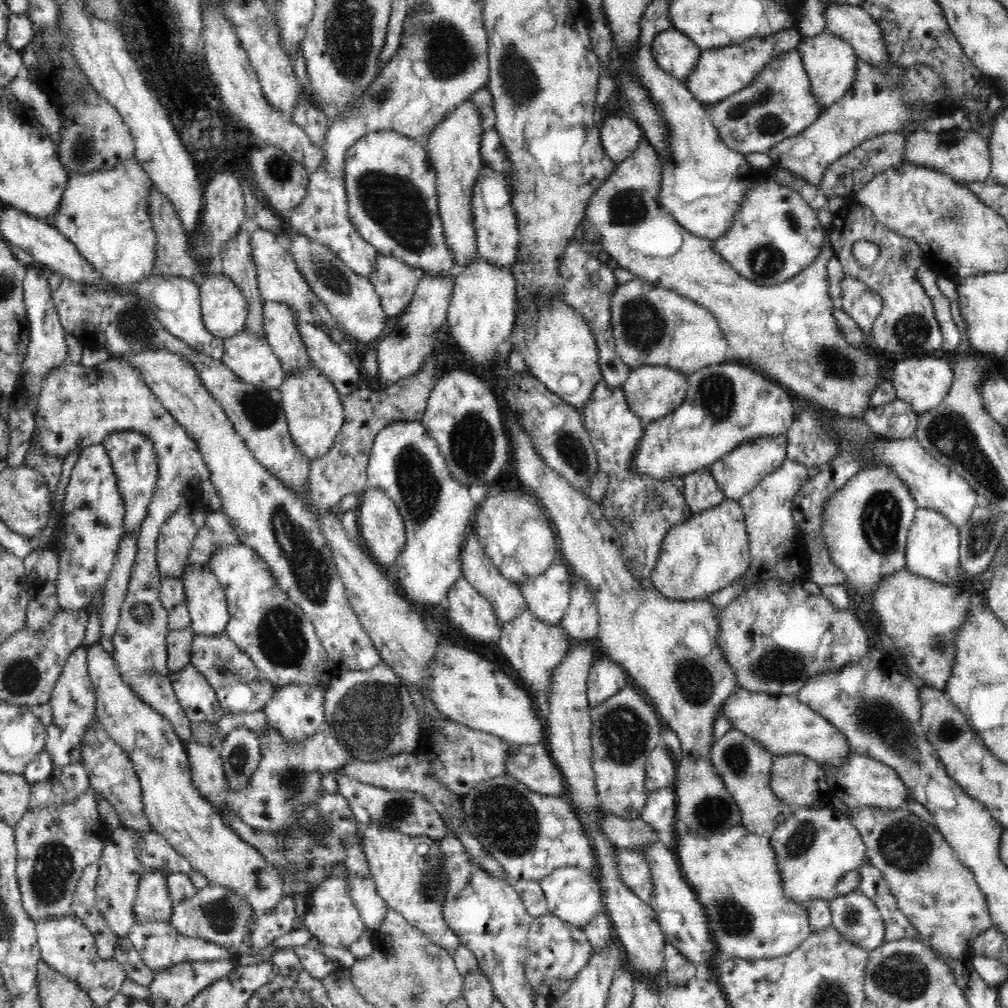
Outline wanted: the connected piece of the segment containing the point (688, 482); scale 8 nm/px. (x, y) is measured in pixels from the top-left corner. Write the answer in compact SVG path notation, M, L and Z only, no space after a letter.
M710 468L685 476L685 500L693 514L700 514L724 503L724 492L713 479Z

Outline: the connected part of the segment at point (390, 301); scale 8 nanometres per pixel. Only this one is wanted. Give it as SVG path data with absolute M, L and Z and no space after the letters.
M377 254L369 279L388 317L401 315L410 304L419 283L420 273L395 256Z

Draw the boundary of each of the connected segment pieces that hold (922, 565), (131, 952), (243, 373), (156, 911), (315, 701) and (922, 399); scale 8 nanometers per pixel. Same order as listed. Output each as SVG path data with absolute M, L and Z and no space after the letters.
M918 508L915 519L907 534L906 565L907 570L916 576L930 579L943 584L964 582L966 574L960 567L959 529L939 512Z
M127 937L119 938L112 960L118 961L125 969L127 978L136 984L144 987L152 984L153 974L148 971L148 966Z
M244 331L224 339L224 354L221 361L242 381L258 387L279 389L287 375L279 363L277 356L271 351L272 347L264 338L248 336Z
M152 870L146 876L139 880L134 902L134 913L136 914L136 923L160 923L168 922L172 916L175 902L168 892L166 877L170 874L167 870Z
M292 683L276 687L264 708L267 722L288 741L309 739L325 722L325 693L320 685Z
M926 356L898 361L893 369L892 382L897 398L907 402L916 412L936 408L948 394L953 381L953 368L944 357Z

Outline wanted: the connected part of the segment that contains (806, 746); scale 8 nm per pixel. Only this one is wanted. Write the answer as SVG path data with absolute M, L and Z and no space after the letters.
M740 686L732 692L722 706L722 716L728 718L731 728L745 734L773 755L802 754L814 759L822 768L843 765L851 746L844 734L825 718L801 704L797 693L769 695Z

